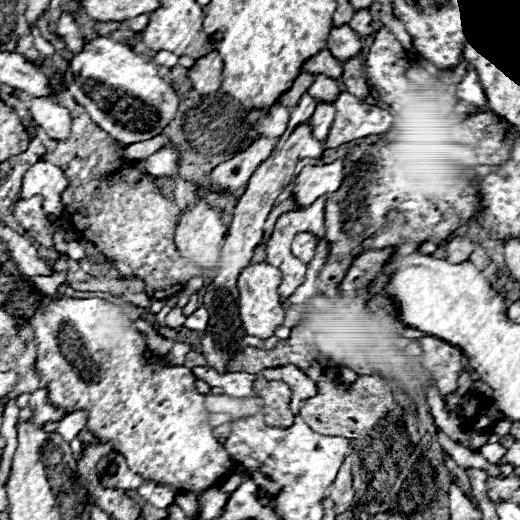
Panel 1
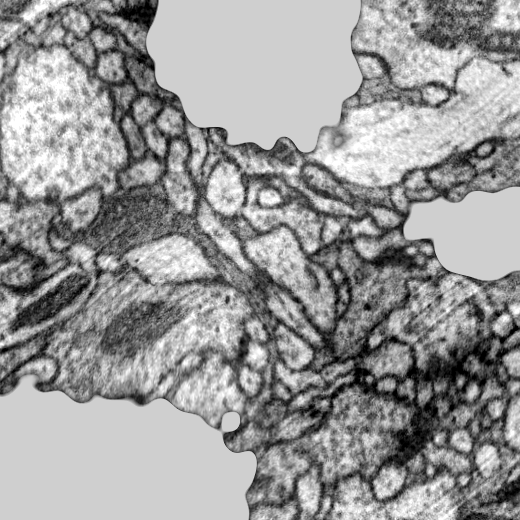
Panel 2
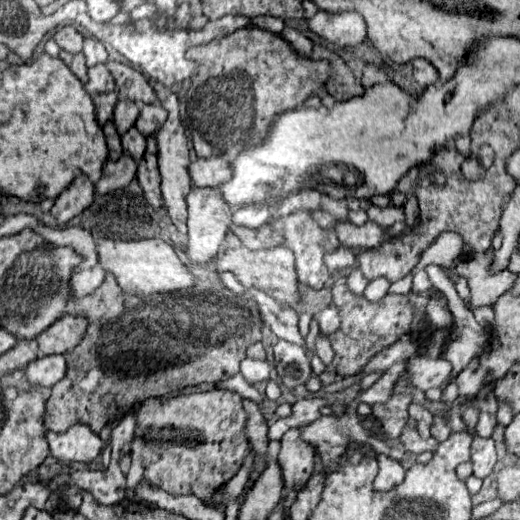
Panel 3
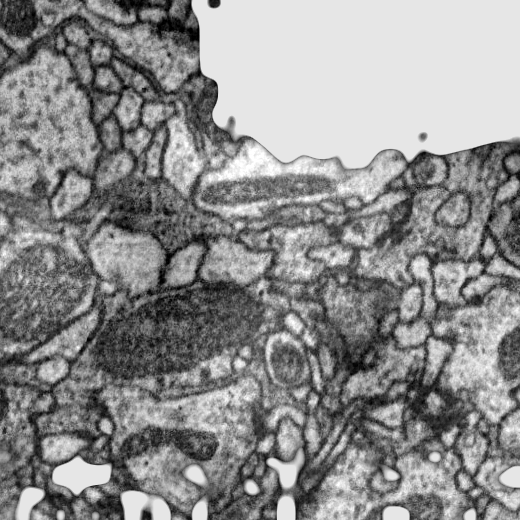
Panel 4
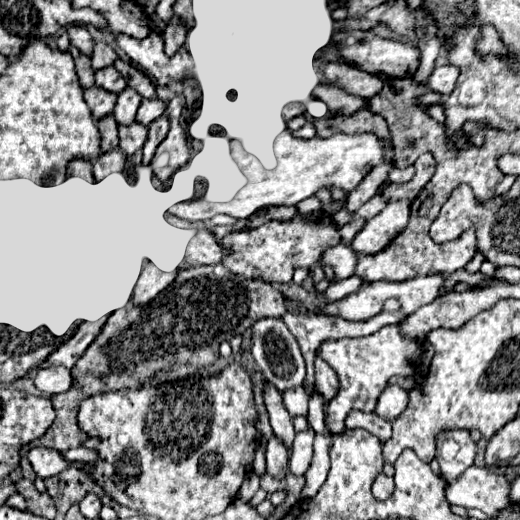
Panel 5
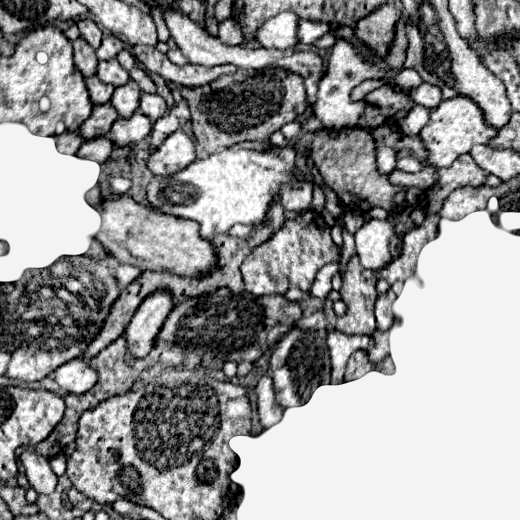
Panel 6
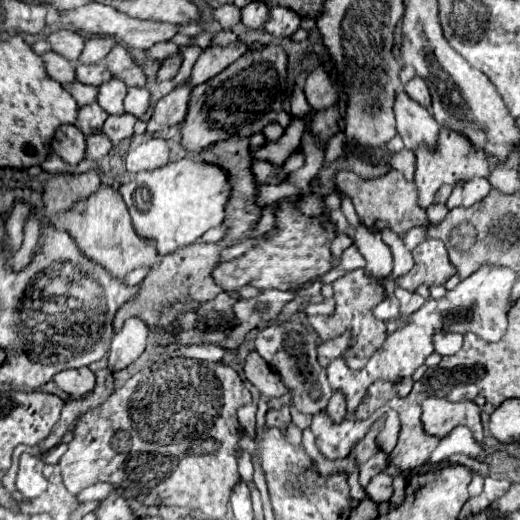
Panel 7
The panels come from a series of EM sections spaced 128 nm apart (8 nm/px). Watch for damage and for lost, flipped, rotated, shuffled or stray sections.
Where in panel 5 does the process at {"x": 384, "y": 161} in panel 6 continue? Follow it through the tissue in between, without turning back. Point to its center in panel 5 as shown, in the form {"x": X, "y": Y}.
{"x": 355, "y": 201}

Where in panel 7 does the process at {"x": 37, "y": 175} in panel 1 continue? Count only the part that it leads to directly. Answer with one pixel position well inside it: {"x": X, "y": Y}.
{"x": 31, "y": 482}

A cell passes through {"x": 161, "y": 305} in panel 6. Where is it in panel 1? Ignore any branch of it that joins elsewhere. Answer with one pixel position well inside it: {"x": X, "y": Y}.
{"x": 313, "y": 183}

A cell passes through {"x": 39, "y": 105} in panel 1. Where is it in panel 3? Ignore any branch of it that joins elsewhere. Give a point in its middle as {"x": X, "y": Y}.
{"x": 49, "y": 371}

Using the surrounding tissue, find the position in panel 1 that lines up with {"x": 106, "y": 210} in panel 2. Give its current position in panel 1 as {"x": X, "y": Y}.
{"x": 225, "y": 96}

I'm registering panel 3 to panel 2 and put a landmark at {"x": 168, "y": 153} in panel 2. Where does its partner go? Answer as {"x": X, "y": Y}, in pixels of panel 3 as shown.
{"x": 150, "y": 157}

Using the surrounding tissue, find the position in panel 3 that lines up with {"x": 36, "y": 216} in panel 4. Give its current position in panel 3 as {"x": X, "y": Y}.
{"x": 40, "y": 212}

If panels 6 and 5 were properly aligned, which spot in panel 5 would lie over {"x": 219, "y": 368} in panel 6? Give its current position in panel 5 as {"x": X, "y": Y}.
{"x": 213, "y": 349}

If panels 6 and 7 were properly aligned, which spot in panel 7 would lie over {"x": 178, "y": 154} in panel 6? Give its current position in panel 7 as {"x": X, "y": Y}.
{"x": 158, "y": 156}

